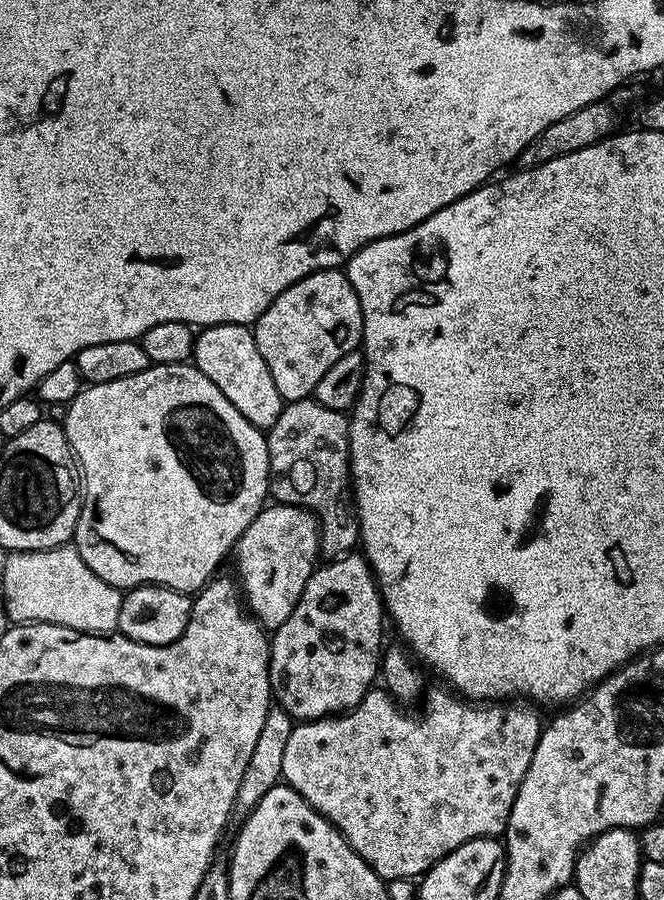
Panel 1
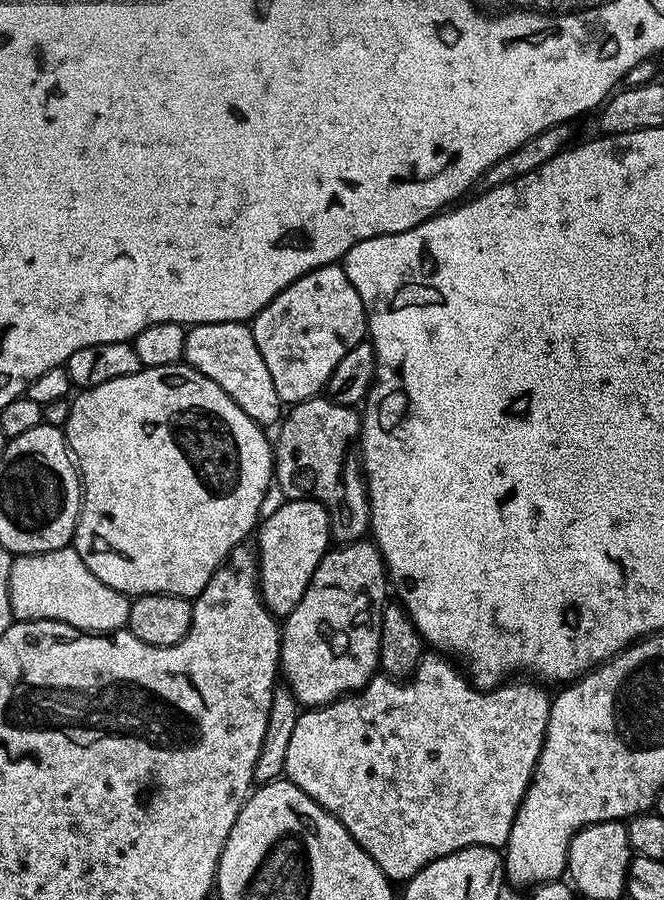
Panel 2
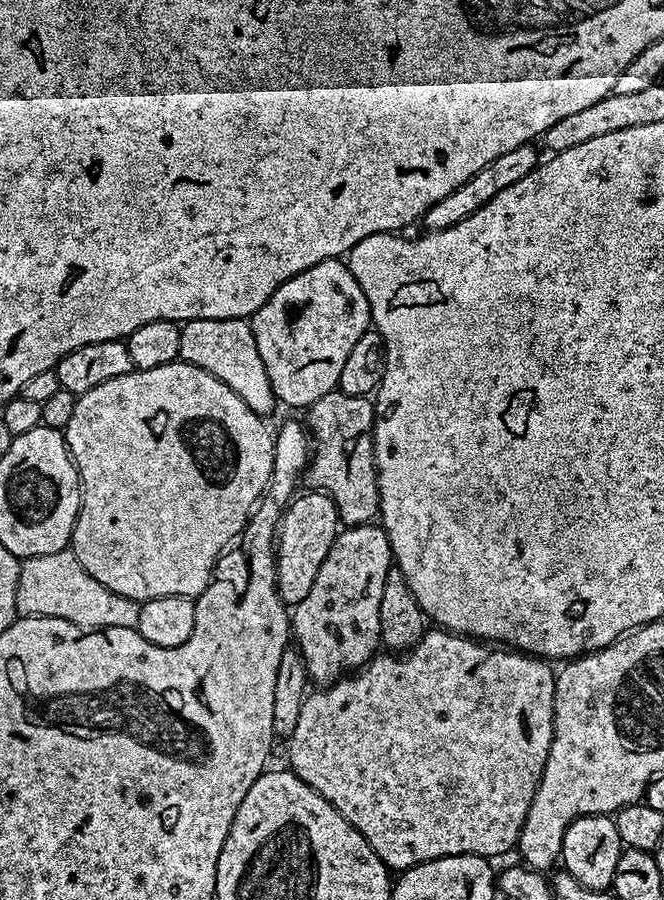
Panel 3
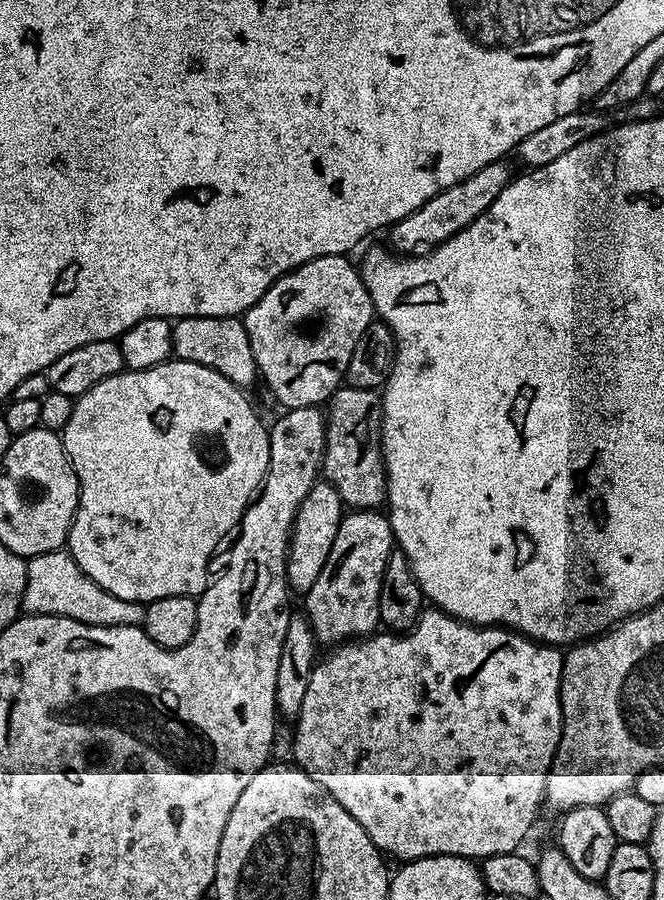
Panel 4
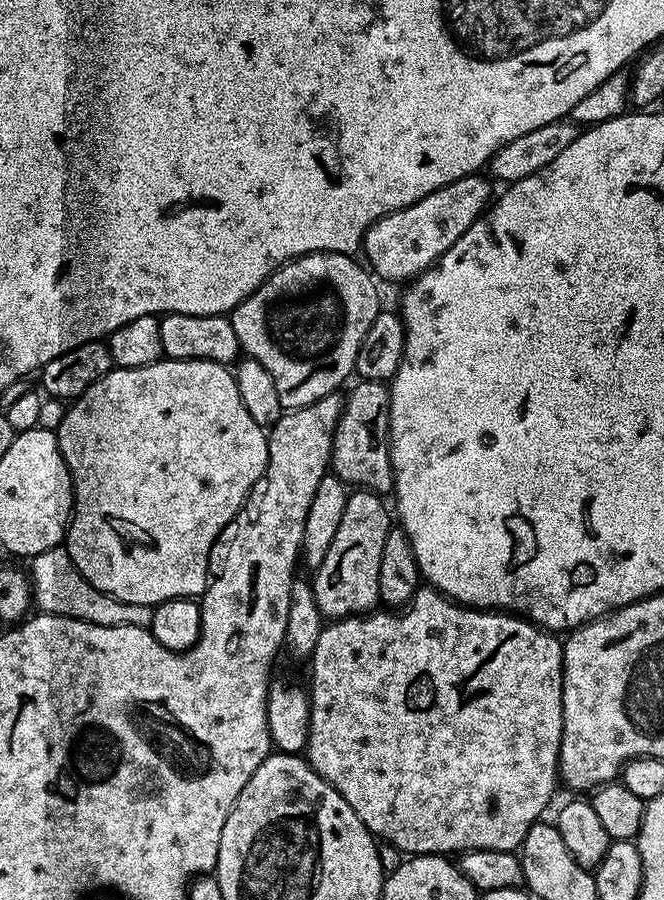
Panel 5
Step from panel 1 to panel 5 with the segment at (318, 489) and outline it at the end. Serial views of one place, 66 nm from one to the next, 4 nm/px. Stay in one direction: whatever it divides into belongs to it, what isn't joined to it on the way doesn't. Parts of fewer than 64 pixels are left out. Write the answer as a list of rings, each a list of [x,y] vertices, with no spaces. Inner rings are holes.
[[[360,380],[344,396],[344,409],[338,418],[332,443],[331,471],[349,486],[375,492],[384,498],[395,489],[396,475],[390,462],[390,388],[382,380]]]

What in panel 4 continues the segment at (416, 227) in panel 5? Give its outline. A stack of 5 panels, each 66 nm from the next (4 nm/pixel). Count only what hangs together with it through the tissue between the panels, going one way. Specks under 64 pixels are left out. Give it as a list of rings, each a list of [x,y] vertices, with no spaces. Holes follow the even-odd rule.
[[[507,159],[490,162],[490,166],[482,166],[482,170],[470,174],[470,178],[434,194],[434,198],[414,210],[414,214],[391,225],[391,247],[400,254],[423,254],[470,226],[470,222],[482,215],[490,202],[494,202],[494,198],[498,198],[498,194],[502,194],[502,190],[506,190],[508,183],[513,180],[514,171],[508,163]]]

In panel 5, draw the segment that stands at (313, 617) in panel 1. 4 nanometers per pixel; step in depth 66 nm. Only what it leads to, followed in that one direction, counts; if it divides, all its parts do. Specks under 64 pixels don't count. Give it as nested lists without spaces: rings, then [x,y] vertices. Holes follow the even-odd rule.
[[[367,490],[353,491],[348,497],[338,534],[334,534],[334,542],[330,542],[322,566],[315,568],[313,576],[316,577],[310,580],[314,602],[318,602],[318,610],[329,621],[345,616],[363,616],[380,604],[378,566],[382,566],[382,545],[386,542],[386,534],[394,527],[389,505],[387,508],[384,503],[375,492]]]

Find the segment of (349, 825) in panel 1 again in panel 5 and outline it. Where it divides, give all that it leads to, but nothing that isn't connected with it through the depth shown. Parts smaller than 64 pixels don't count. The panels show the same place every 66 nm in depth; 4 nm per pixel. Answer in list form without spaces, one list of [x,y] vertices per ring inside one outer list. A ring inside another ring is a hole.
[[[431,586],[421,587],[411,600],[408,601],[403,610],[376,610],[371,614],[363,616],[345,616],[338,620],[325,623],[322,634],[318,634],[318,646],[314,646],[310,657],[312,664],[312,688],[310,687],[310,718],[308,719],[308,747],[306,749],[306,759],[308,765],[317,772],[323,780],[362,818],[362,822],[367,826],[369,832],[376,837],[377,841],[393,844],[398,851],[404,852],[408,856],[438,856],[441,854],[463,854],[474,850],[502,850],[503,852],[516,852],[520,845],[524,843],[526,834],[538,823],[540,816],[548,808],[548,803],[552,800],[552,795],[558,788],[558,777],[560,774],[560,743],[562,742],[562,682],[564,681],[564,645],[559,635],[553,634],[547,628],[542,628],[531,620],[515,615],[503,610],[485,610],[482,608],[469,608],[467,604],[457,604],[456,601],[448,599],[441,592],[436,591]]]

